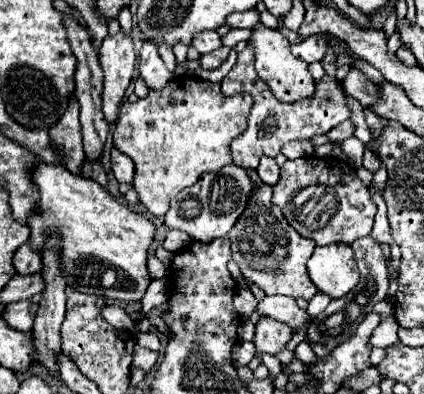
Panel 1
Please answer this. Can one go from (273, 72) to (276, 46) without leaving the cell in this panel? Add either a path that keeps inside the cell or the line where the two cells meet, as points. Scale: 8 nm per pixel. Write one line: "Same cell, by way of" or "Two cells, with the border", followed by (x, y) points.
Same cell, by way of (274, 59)

